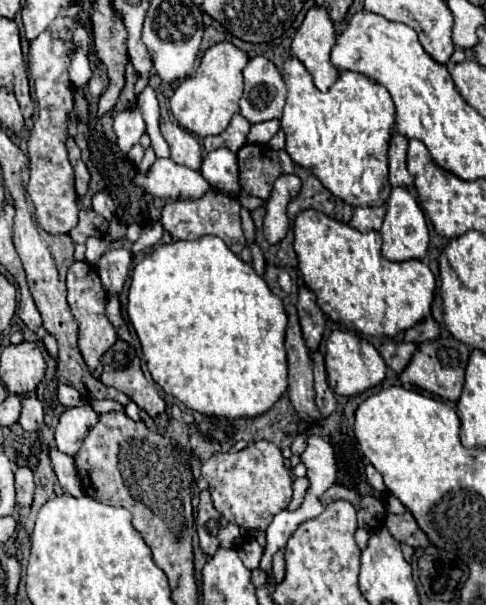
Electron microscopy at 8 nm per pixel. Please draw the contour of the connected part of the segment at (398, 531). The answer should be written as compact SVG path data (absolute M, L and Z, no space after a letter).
M405 511L403 515L387 515L387 529L391 531L391 535L397 541L401 541L413 549L419 549L419 547L425 549L429 545L427 535L419 529L419 525L415 523L415 519L409 511Z

